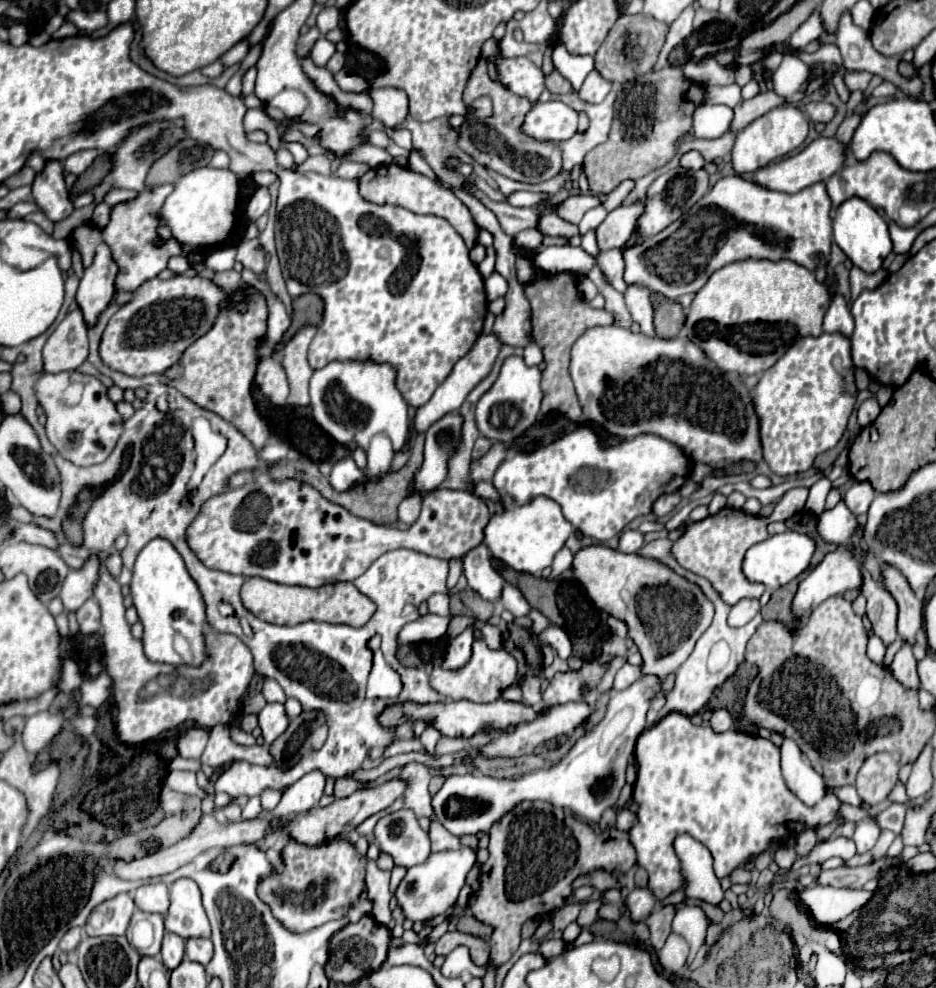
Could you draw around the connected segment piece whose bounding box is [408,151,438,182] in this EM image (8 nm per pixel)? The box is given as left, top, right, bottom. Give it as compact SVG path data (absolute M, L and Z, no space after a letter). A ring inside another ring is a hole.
M412 151L410 154L408 168L413 172L420 173L438 182L438 176L432 172L430 166L416 151Z

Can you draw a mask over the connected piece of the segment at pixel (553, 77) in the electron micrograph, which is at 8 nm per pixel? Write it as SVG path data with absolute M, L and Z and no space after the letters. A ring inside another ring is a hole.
M552 70L552 74L548 76L548 82L546 82L546 88L548 88L552 94L566 94L566 92L572 92L570 82L568 82L558 70Z

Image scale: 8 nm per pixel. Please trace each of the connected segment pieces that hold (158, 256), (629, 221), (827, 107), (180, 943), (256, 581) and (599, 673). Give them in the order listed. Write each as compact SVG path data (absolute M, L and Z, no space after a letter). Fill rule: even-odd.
M172 184L146 186L144 192L140 192L136 198L112 206L112 210L110 210L110 222L104 228L90 226L88 222L84 222L82 226L78 226L72 232L70 242L78 248L78 252L82 256L84 268L88 268L92 264L96 246L100 242L104 242L104 244L110 246L112 258L118 264L118 276L116 276L116 290L118 292L134 292L146 280L150 280L150 278L158 276L162 270L166 270L168 260L172 256L178 256L180 254L178 240L176 238L166 238L164 240L164 246L154 246L154 240L160 238L158 228L164 222L162 216L160 216L160 208L162 208L166 196L172 192L172 188L174 188Z
M642 204L620 206L612 210L606 216L606 220L596 228L596 242L598 242L600 252L622 248L630 240L640 212L642 212Z
M810 102L810 104L806 106L806 110L804 110L804 112L808 114L808 118L810 118L810 120L828 124L828 122L834 118L836 108L834 108L832 104L828 104L828 102Z
M166 932L164 934L164 940L162 940L162 962L168 970L176 968L176 964L180 964L180 960L184 958L184 940L172 932Z
M248 578L242 586L242 604L260 620L284 626L296 626L298 622L308 620L364 626L376 612L376 604L368 600L368 596L358 592L358 588L352 582L326 584L320 588L304 588L304 586L284 586L260 578Z
M588 660L582 664L580 670L556 672L550 680L550 688L542 694L546 704L566 704L566 702L580 702L586 690L594 690L602 676L606 674L610 664L598 664L596 660Z

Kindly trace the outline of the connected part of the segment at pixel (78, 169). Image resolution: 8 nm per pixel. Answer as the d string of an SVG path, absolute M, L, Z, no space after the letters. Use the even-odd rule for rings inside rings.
M80 150L80 152L76 152L64 160L64 170L80 176L94 162L96 156L98 156L96 150Z

